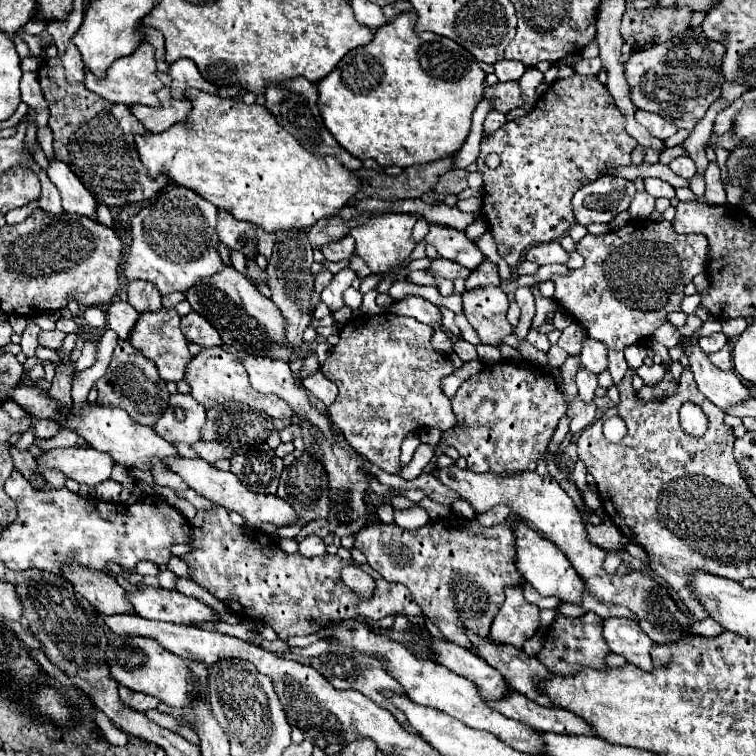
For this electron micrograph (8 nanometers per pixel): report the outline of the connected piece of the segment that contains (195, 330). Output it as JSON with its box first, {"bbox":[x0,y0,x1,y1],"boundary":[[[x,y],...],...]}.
{"bbox":[180,311,220,347],"boundary":[[[190,311],[188,315],[182,317],[180,329],[186,337],[188,343],[198,343],[202,347],[214,347],[220,345],[220,335],[218,331],[196,311]]]}

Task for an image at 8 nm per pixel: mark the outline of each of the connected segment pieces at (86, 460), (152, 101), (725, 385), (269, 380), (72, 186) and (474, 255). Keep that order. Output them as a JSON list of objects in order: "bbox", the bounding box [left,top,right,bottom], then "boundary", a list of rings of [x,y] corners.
[{"bbox":[36,447,114,485],"boundary":[[[70,447],[70,449],[50,449],[42,451],[36,459],[38,469],[58,469],[66,477],[84,485],[98,485],[110,479],[114,461],[108,453],[94,451],[92,447]]]},{"bbox":[84,43,164,107],"boundary":[[[140,43],[138,49],[128,55],[128,57],[120,57],[116,59],[110,67],[108,67],[108,75],[104,79],[96,79],[96,75],[92,75],[88,69],[84,69],[86,77],[84,77],[84,85],[98,93],[100,97],[112,101],[112,103],[122,103],[122,105],[134,105],[134,103],[142,103],[148,107],[158,107],[158,99],[156,93],[158,89],[164,87],[164,83],[154,75],[156,71],[156,61],[154,61],[154,47],[150,43]]]},{"bbox":[680,337,750,409],"boundary":[[[682,337],[680,347],[688,355],[690,371],[694,375],[694,381],[700,393],[706,399],[710,399],[714,405],[718,405],[720,409],[726,409],[730,405],[738,405],[750,399],[750,391],[742,385],[736,373],[732,371],[726,373],[714,367],[698,343],[690,343],[688,337]]]},{"bbox":[240,355,334,439],"boundary":[[[244,355],[240,357],[240,363],[244,363],[250,375],[250,383],[256,391],[278,395],[294,409],[294,415],[298,419],[304,419],[316,425],[324,437],[328,439],[334,437],[334,433],[330,431],[328,419],[316,407],[310,405],[306,391],[300,385],[296,385],[296,381],[292,379],[292,371],[286,361],[264,359],[258,355]]]},{"bbox":[46,155,96,217],"boundary":[[[54,155],[52,159],[48,159],[46,173],[48,173],[48,179],[58,187],[62,195],[62,207],[66,213],[76,213],[86,217],[96,215],[96,199],[80,183],[80,179],[72,173],[72,169],[64,161],[56,159]]]},{"bbox":[424,225,486,269],"boundary":[[[430,225],[428,235],[424,237],[426,243],[434,245],[440,257],[450,259],[460,263],[466,269],[476,269],[486,257],[478,251],[476,243],[472,243],[462,231],[452,229],[452,227],[440,227],[440,225]]]}]

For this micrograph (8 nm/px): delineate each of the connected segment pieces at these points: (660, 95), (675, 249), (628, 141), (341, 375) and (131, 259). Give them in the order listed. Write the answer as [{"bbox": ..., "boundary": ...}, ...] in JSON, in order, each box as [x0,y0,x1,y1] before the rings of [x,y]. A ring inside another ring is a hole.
[{"bbox":[624,29,724,131],"boundary":[[[692,29],[674,35],[666,43],[634,51],[624,65],[628,85],[632,87],[632,103],[638,109],[658,113],[678,129],[692,131],[694,125],[704,117],[710,103],[720,97],[724,83],[720,53],[724,53],[722,43],[716,43]]]},{"bbox":[550,219,708,385],"boundary":[[[646,219],[646,221],[630,221],[626,227],[618,229],[616,233],[614,233],[614,231],[608,231],[608,233],[604,233],[604,235],[590,235],[590,233],[588,233],[584,239],[580,239],[580,241],[576,243],[576,251],[584,257],[584,265],[582,265],[580,269],[574,269],[574,271],[566,273],[566,275],[552,275],[552,277],[550,277],[550,281],[552,281],[554,287],[556,287],[554,299],[562,305],[562,309],[564,309],[570,317],[574,317],[574,319],[588,331],[588,337],[606,343],[606,347],[608,347],[608,361],[610,361],[608,371],[612,373],[616,385],[622,381],[622,377],[624,377],[626,371],[628,371],[628,363],[626,363],[626,359],[624,359],[624,347],[634,345],[634,343],[638,343],[638,341],[646,341],[646,339],[654,333],[654,329],[658,329],[660,325],[666,323],[666,315],[668,315],[668,313],[680,311],[680,301],[682,301],[682,297],[684,297],[684,287],[686,287],[698,273],[704,273],[704,271],[706,271],[706,261],[708,261],[706,249],[708,249],[708,241],[706,241],[704,235],[678,235],[678,233],[672,231],[672,225],[670,225],[668,221],[650,221],[650,219]]]},{"bbox":[476,75,636,267],"boundary":[[[572,75],[566,79],[556,79],[538,97],[534,109],[526,117],[506,123],[504,127],[500,127],[500,131],[496,131],[496,135],[486,137],[480,145],[480,155],[476,159],[478,171],[482,173],[480,217],[496,239],[500,257],[510,267],[516,267],[522,257],[522,251],[526,251],[528,247],[562,237],[570,227],[576,225],[570,203],[572,195],[596,177],[610,173],[610,169],[632,165],[630,153],[634,147],[636,139],[626,133],[624,115],[620,115],[620,109],[616,107],[612,95],[608,95],[608,87],[602,85],[596,75]],[[488,153],[500,155],[502,163],[498,169],[488,169],[484,165],[484,157]]]},{"bbox":[322,315,456,473],"boundary":[[[358,315],[342,327],[338,345],[322,365],[324,375],[338,385],[336,403],[328,407],[330,419],[362,457],[390,473],[400,471],[400,443],[410,431],[422,427],[448,431],[456,423],[450,399],[440,391],[440,381],[454,371],[454,365],[432,349],[432,333],[412,317]]]},{"bbox":[124,187,224,295],"boundary":[[[170,187],[158,199],[144,207],[130,227],[130,247],[126,253],[124,277],[126,281],[144,279],[154,283],[162,295],[172,291],[184,293],[194,281],[210,277],[224,267],[216,253],[214,227],[218,223],[218,209],[184,187]]]}]

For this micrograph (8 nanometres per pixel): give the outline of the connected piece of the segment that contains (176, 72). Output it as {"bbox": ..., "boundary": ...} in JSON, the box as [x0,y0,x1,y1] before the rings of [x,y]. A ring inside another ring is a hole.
{"bbox":[166,59,202,99],"boundary":[[[178,59],[176,63],[172,63],[166,71],[170,77],[172,77],[172,85],[170,85],[170,91],[172,91],[172,97],[174,99],[184,99],[184,91],[188,87],[196,87],[196,89],[202,89],[202,75],[198,71],[198,68],[190,59]]]}

